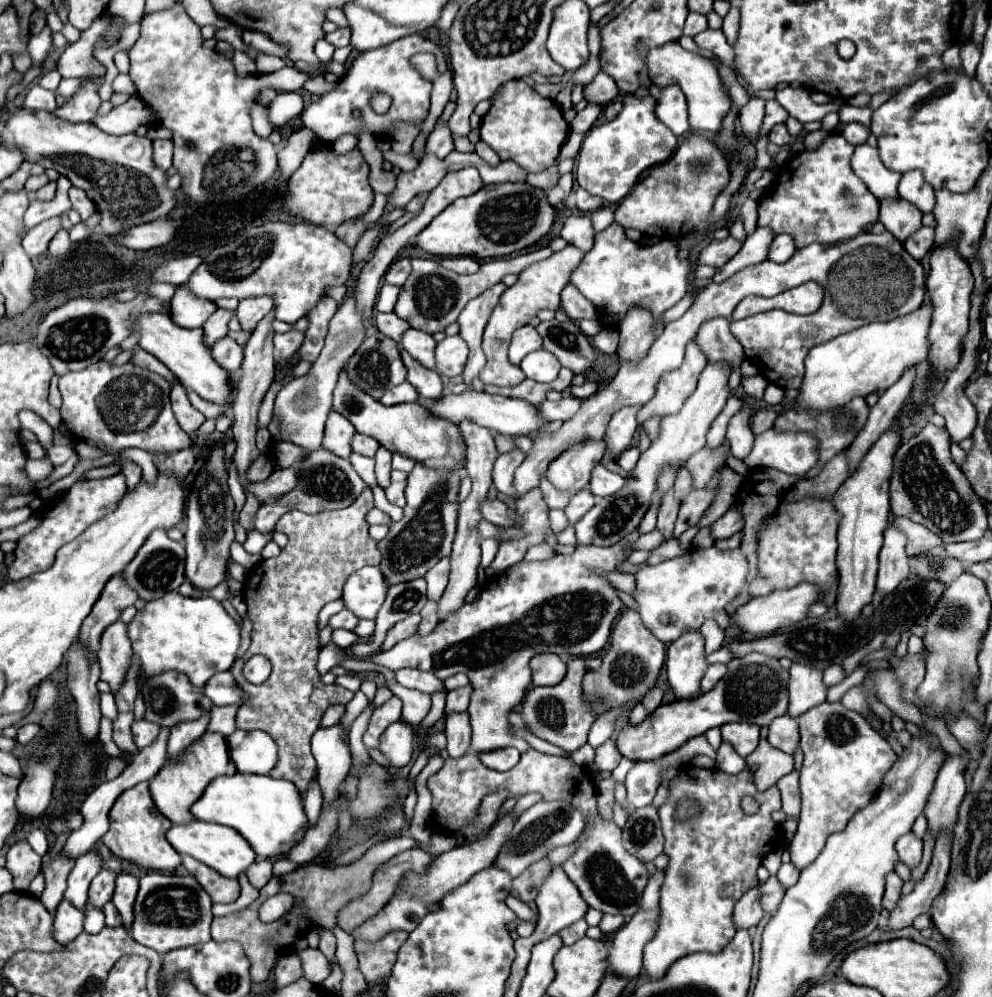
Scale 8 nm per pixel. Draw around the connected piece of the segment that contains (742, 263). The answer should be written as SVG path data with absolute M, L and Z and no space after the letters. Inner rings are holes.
M756 228L754 234L750 234L742 246L742 250L736 254L732 259L728 260L724 266L720 266L714 274L714 282L720 284L724 280L728 280L732 274L744 270L746 266L752 266L752 264L758 264L760 260L768 258L768 250L770 250L770 244L774 240L774 234L772 230L768 228Z

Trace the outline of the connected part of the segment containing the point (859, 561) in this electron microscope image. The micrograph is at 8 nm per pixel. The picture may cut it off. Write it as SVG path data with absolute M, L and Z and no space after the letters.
M896 430L884 432L872 450L860 462L858 472L848 478L840 490L834 494L834 508L840 514L838 522L838 594L836 610L840 618L856 618L862 608L872 602L876 570L878 570L878 552L882 546L882 532L888 528L890 518L890 498L888 498L888 478L892 474L892 456L898 448L900 436Z

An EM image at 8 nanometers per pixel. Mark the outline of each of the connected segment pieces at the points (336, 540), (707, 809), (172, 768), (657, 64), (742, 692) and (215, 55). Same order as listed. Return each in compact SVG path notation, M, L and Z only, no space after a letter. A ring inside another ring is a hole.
M366 488L352 506L342 510L318 514L304 514L300 510L286 512L278 520L276 530L288 536L288 544L278 558L262 560L250 568L240 592L248 606L254 630L250 648L230 668L240 688L248 694L248 702L238 708L236 728L264 730L272 736L278 744L278 762L270 776L290 780L302 796L316 776L310 738L320 728L324 710L332 704L348 704L354 696L342 686L326 686L320 680L316 670L320 654L316 618L326 602L342 596L344 582L350 574L364 566L380 564L382 554L378 542L370 538L368 522L364 520L372 506L372 490ZM254 654L264 654L272 662L272 674L260 686L250 684L242 676L244 662Z
M684 768L680 776L670 784L668 800L658 808L662 830L664 830L664 852L668 854L670 862L666 866L666 878L660 888L660 926L656 936L644 948L644 974L650 980L660 980L668 968L694 952L712 952L718 954L736 934L736 924L732 922L734 904L742 898L742 894L758 884L756 868L760 866L762 858L770 854L774 848L782 846L782 832L780 824L772 820L772 814L780 810L780 792L776 786L768 788L766 792L758 792L752 784L752 772L742 770L736 776L724 774L720 770L704 770L704 768ZM744 796L754 796L760 804L756 814L746 814L740 806ZM680 800L696 800L700 804L700 812L686 818L676 820L676 808Z
M206 732L192 746L184 748L178 756L168 756L160 772L150 780L150 794L156 802L156 808L174 824L188 824L194 820L190 814L190 806L200 798L208 782L218 776L236 774L236 766L230 760L228 744L222 734Z
M678 40L666 42L664 46L646 46L644 42L640 42L646 48L646 68L648 68L648 76L656 86L668 86L668 84L678 84L688 100L688 120L690 120L690 128L692 130L702 130L702 132L718 132L720 130L720 122L722 118L728 114L730 108L730 100L722 90L722 82L718 76L716 66L712 64L712 60L704 58L698 52L690 52L684 50L680 46Z
M752 652L742 658L728 662L726 676L716 684L714 690L700 694L692 700L680 700L666 706L658 706L644 722L632 726L626 724L618 734L616 746L628 760L656 760L668 752L674 752L694 736L704 734L710 728L728 722L750 722L768 726L774 718L782 716L788 706L788 670L780 666L776 658Z
M176 4L176 6L170 8L170 10L162 10L162 12L154 12L154 14L144 16L142 28L140 28L140 38L136 40L136 44L134 44L132 50L130 50L130 78L132 78L132 82L134 82L136 88L138 88L138 96L156 112L160 124L166 126L166 128L170 128L170 130L174 132L174 136L172 136L172 140L174 140L174 168L178 170L178 174L180 174L180 178L182 178L180 190L182 190L182 194L188 198L190 204L220 204L220 202L228 202L228 204L230 204L230 202L240 202L240 200L244 200L252 190L264 186L264 182L268 182L268 178L272 178L272 174L274 174L276 168L278 168L278 162L276 162L276 148L274 148L274 144L272 144L270 140L260 138L260 136L254 134L254 130L252 130L252 120L250 120L248 110L250 110L250 106L254 104L256 94L258 94L262 88L274 88L274 90L280 90L280 92L302 90L304 82L306 82L308 78L312 78L312 76L314 76L314 74L310 74L310 72L302 72L302 70L298 70L298 68L286 66L286 68L282 68L282 70L278 70L278 72L274 72L274 74L238 78L230 60L226 60L224 56L220 56L220 52L202 46L200 26L184 12L184 8L182 8L180 4Z

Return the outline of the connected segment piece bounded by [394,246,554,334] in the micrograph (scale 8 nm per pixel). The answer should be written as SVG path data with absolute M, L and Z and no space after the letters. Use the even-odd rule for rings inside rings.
M546 246L546 248L526 252L526 254L510 258L510 260L490 260L490 262L484 262L476 274L470 274L470 276L460 276L460 274L440 266L440 262L436 262L432 258L414 258L412 272L410 272L408 280L404 282L404 286L400 288L400 296L398 296L394 312L400 318L408 320L412 324L412 328L434 334L438 330L444 330L450 322L456 322L458 314L468 304L468 300L480 296L490 286L498 284L506 274L520 274L524 268L540 262L542 258L552 256L552 252L554 250L550 246Z

